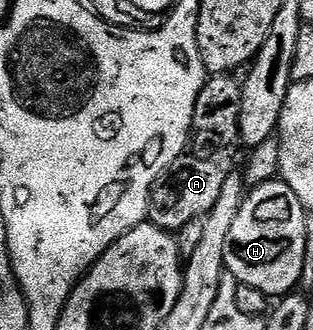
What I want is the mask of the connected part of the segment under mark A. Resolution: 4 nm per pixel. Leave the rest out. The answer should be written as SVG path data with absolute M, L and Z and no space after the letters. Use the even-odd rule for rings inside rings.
M230 74L208 75L206 79L193 100L191 139L187 141L187 149L160 176L147 203L147 220L172 234L189 226L189 222L203 220L213 210L217 198L221 198L225 178L236 171L235 155L241 149L239 119L243 86L235 83Z

